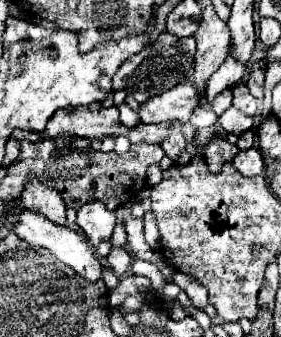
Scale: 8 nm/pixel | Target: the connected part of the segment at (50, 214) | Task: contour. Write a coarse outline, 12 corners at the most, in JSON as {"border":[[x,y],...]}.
{"border":[[30,176],[22,194],[26,210],[66,226],[66,204],[58,192]]}

